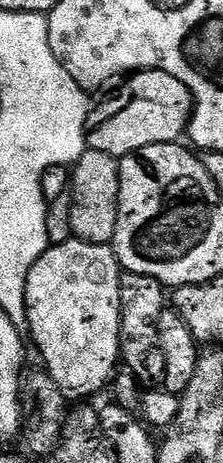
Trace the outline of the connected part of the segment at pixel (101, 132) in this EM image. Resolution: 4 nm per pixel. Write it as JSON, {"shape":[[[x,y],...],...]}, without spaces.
{"shape":[[[144,69],[127,76],[115,93],[91,108],[86,120],[86,147],[119,159],[149,145],[169,145],[187,132],[194,98],[188,87],[159,69]]]}

